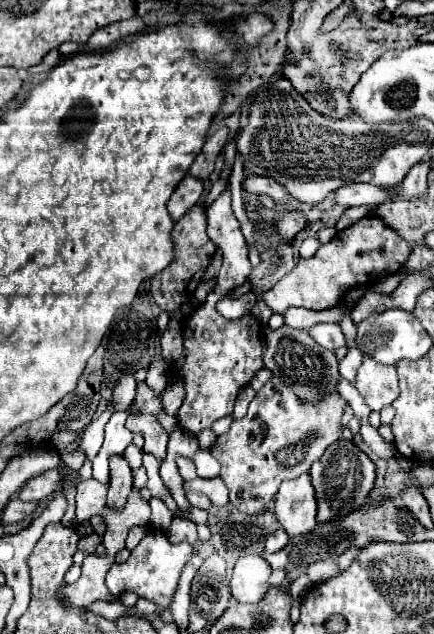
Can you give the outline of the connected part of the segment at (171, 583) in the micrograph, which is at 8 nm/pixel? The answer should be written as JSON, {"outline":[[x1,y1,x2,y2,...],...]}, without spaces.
{"outline":[[149,530,145,534,145,538,131,550,131,556,127,558,127,562,113,564,109,568,105,584,115,598,119,598,119,594,131,590,143,598,153,600,157,606,167,608,171,602,171,596,177,588,181,570,187,564,187,560,191,558,191,552,193,552,191,544,187,544,187,542,171,544,163,530]]}

